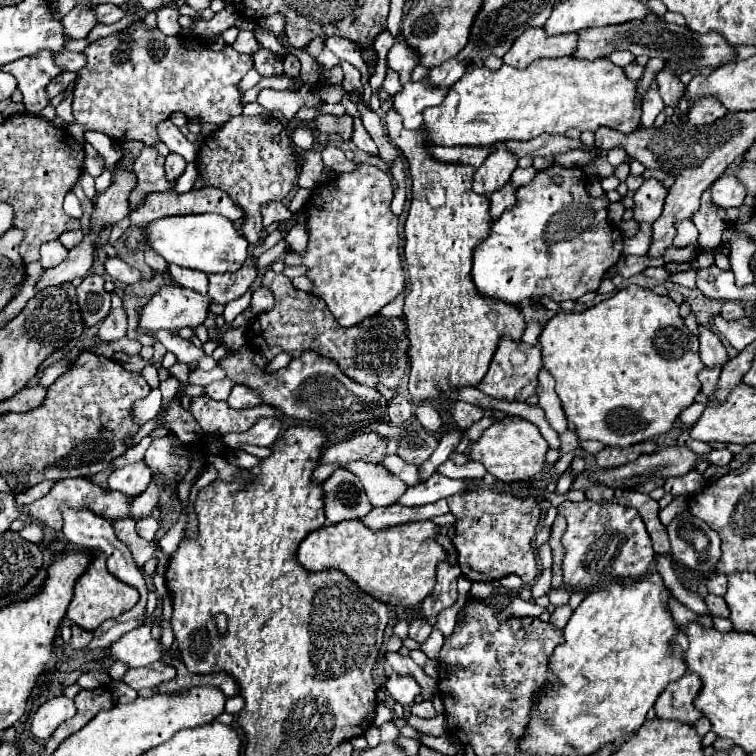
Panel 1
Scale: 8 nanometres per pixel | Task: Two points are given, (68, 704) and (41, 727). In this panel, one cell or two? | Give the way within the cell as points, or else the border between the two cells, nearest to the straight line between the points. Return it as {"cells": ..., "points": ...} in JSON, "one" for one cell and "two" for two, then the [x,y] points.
{"cells":"one","points":[[61,704]]}

